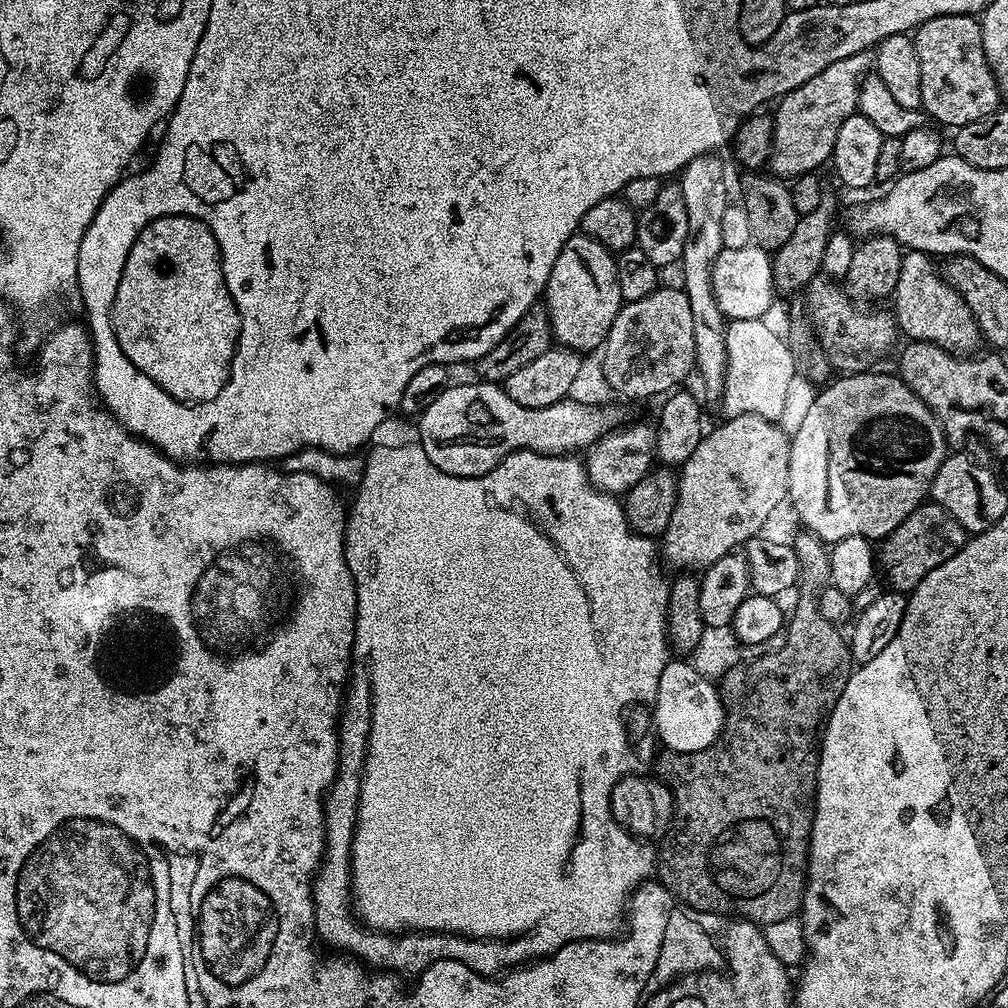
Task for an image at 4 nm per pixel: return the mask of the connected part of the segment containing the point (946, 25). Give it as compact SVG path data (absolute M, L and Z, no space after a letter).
M975 15L935 16L915 29L914 39L918 50L918 66L922 69L922 108L931 119L933 116L937 120L937 125L949 124L949 129L955 130L966 122L986 118L986 114L1001 107L1002 93L986 62L986 54L982 50L982 30Z

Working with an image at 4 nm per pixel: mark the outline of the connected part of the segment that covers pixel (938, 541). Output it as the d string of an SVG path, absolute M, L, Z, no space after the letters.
M931 502L921 504L891 534L884 537L879 545L878 564L882 572L884 568L885 574L888 575L887 587L893 592L911 594L918 586L918 582L922 582L922 578L930 574L930 570L954 558L954 554L962 550L965 542L966 533L958 518L954 518L937 504Z

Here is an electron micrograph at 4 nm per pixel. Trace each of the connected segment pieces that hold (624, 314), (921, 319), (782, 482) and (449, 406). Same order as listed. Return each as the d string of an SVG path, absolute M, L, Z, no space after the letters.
M659 286L646 297L638 298L637 301L627 301L610 326L608 338L602 345L603 352L605 382L618 395L625 396L628 400L644 400L647 396L663 397L677 386L683 385L696 366L694 314L690 314L690 302L683 287Z
M905 251L900 257L900 269L898 270L898 282L894 293L896 308L894 307L894 319L897 329L901 333L908 335L909 341L921 340L930 342L939 348L945 348L948 352L957 354L972 354L977 351L976 348L982 344L982 333L974 314L970 314L970 306L945 282L941 269L932 265L933 257L924 252Z
M742 414L738 418L727 418L720 423L724 424L718 425L713 432L712 429L705 431L704 437L698 442L698 450L694 450L694 454L690 454L688 461L679 469L676 483L676 505L670 514L670 526L666 526L662 537L662 560L667 567L669 564L672 568L680 568L676 570L696 570L692 568L703 570L709 568L714 562L718 562L718 558L735 553L741 546L747 545L748 541L757 539L763 533L760 531L763 530L764 523L775 514L776 507L780 503L783 505L787 501L788 466L790 464L790 446L792 445L789 433L787 431L784 433L779 428L781 426L779 423L762 418L758 414Z
M449 383L448 388L442 390L442 394L438 394L438 398L434 398L434 402L430 402L418 417L418 442L426 450L426 458L430 458L438 470L451 476L484 478L487 472L499 469L512 452L540 452L543 456L580 454L625 423L624 412L620 408L599 408L596 404L583 404L573 398L559 400L545 408L527 408L518 406L518 402L514 402L499 383L475 383Z

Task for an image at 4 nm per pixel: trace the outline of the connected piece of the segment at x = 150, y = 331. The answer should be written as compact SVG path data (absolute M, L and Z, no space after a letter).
M163 216L154 222L150 222L138 234L134 246L130 246L130 254L126 258L126 266L122 266L122 278L118 278L118 294L114 294L114 306L112 307L112 325L114 334L118 338L118 346L122 346L122 354L150 378L170 398L180 401L182 404L205 404L207 400L218 398L218 394L224 389L224 383L228 380L228 374L232 370L232 359L236 353L236 343L240 337L240 311L236 308L234 298L224 281L224 271L220 261L220 243L214 238L212 231L201 220L195 220L193 216Z

